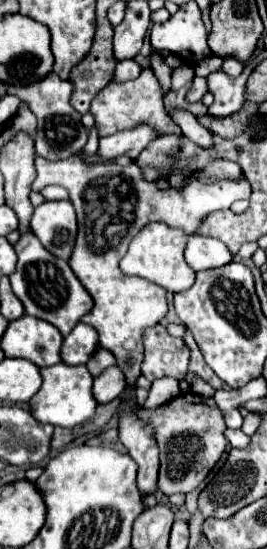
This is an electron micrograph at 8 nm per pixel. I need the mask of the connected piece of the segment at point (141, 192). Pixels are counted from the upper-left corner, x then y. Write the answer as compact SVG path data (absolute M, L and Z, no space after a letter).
M80 155L52 163L36 157L36 179L32 191L42 191L46 185L60 185L68 189L70 203L78 215L78 237L74 251L68 259L74 275L86 287L94 299L90 313L82 317L84 323L98 331L98 343L116 357L116 365L126 375L128 385L134 385L140 377L142 363L142 331L144 327L156 325L168 309L166 291L146 279L126 277L118 269L118 261L126 253L134 235L152 221L164 221L170 227L178 227L196 233L204 219L220 209L230 209L238 199L248 199L251 186L248 181L218 181L204 185L190 181L182 189L158 191L154 181L146 181L138 165L120 167L116 163L86 165Z

